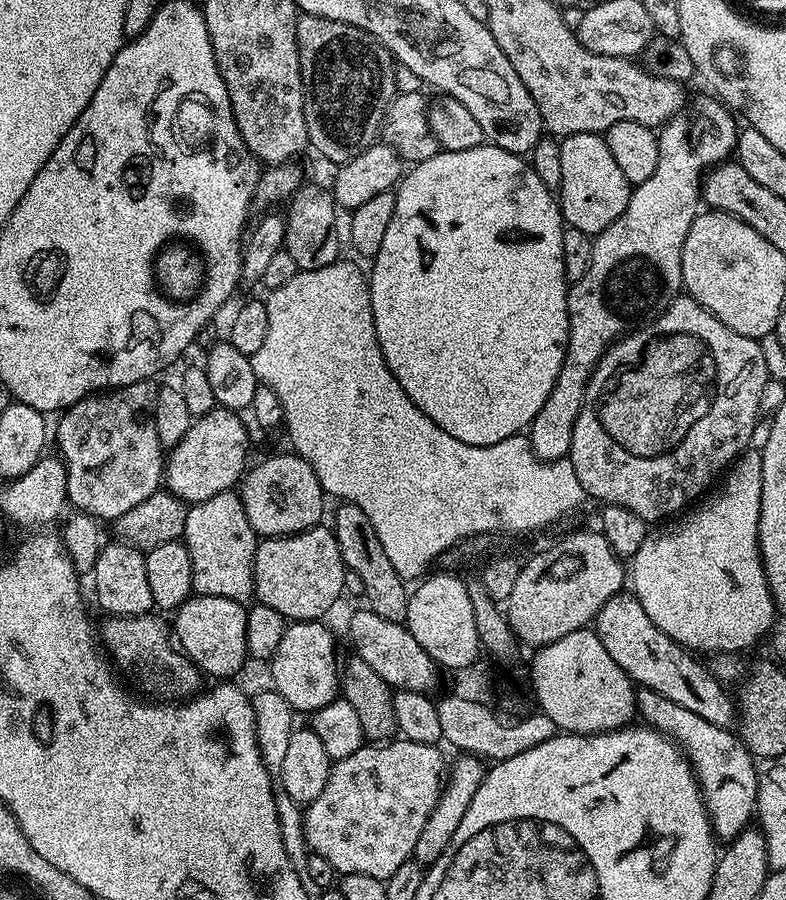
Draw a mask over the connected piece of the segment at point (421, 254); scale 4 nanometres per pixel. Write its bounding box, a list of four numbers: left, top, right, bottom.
[368,142,570,446]

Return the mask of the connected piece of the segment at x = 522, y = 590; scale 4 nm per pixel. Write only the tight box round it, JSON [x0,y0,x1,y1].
[506,532,625,650]

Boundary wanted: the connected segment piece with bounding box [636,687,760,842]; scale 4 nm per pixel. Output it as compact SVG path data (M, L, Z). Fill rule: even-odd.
M636 688L636 711L647 727L655 728L657 732L674 741L676 747L688 757L717 841L735 840L739 832L743 832L753 823L756 792L760 789L758 771L755 768L757 765L743 740L735 731L714 726L714 722L698 718L694 710L686 710L678 706L678 702L670 702L670 698L662 698L662 694L654 694L654 690L649 688Z

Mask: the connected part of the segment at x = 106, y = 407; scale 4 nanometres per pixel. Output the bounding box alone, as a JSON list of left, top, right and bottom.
[54,380,166,522]

